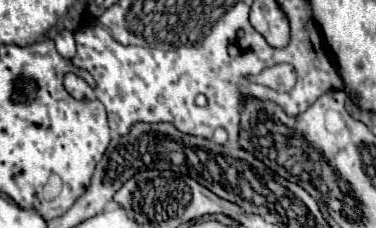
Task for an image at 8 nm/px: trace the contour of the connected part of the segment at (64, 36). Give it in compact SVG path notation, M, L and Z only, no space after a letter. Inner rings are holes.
M64 29L64 31L56 33L54 43L56 43L56 49L58 49L58 53L60 53L62 57L72 59L72 57L76 55L76 43L74 43L72 31L66 31L66 29Z

